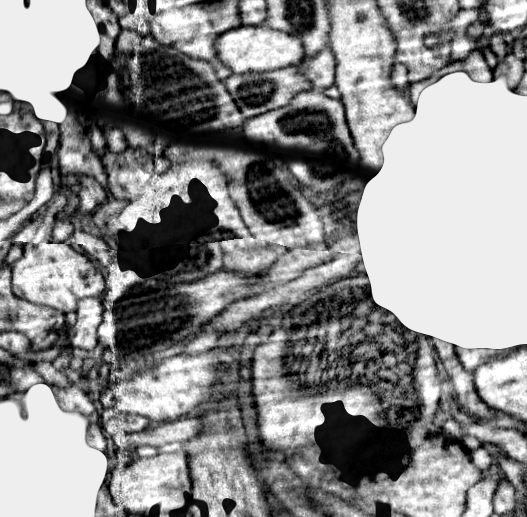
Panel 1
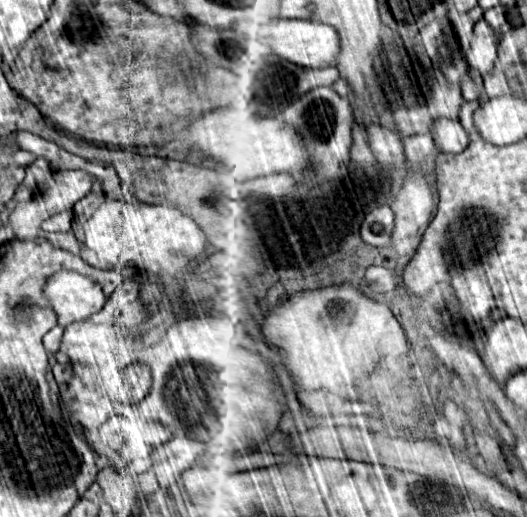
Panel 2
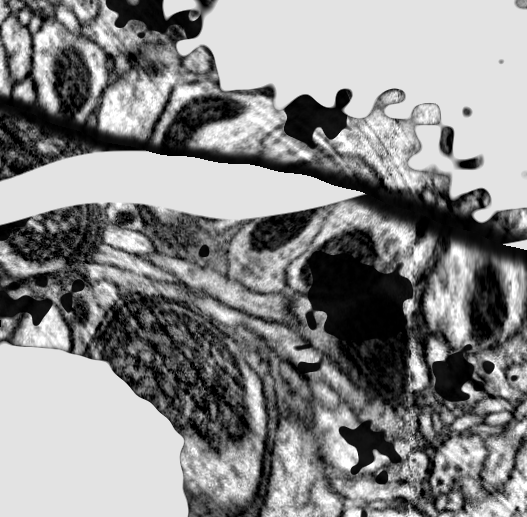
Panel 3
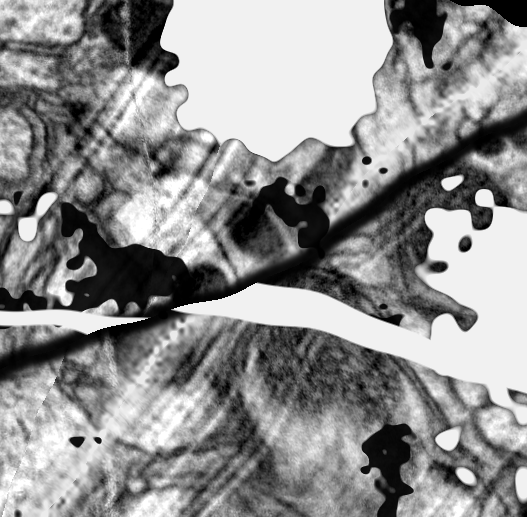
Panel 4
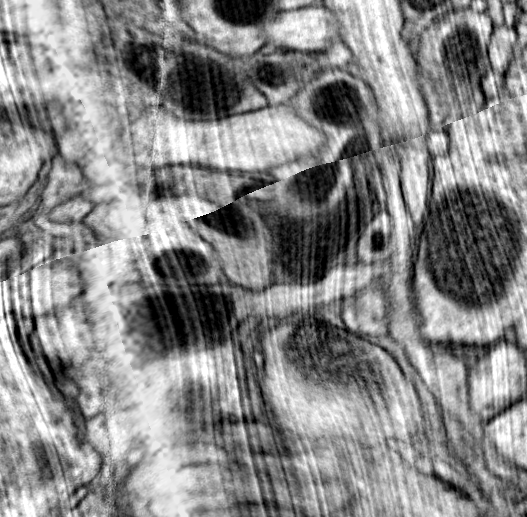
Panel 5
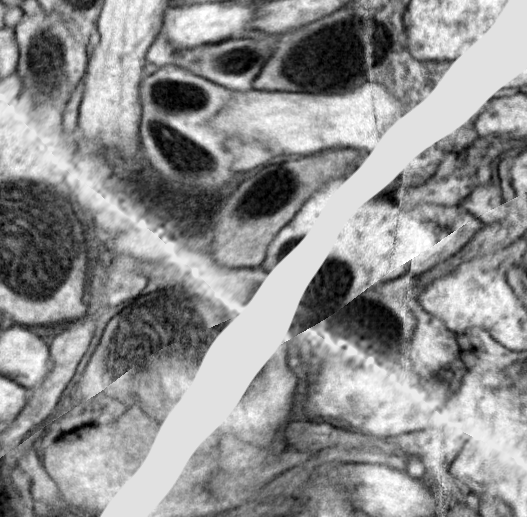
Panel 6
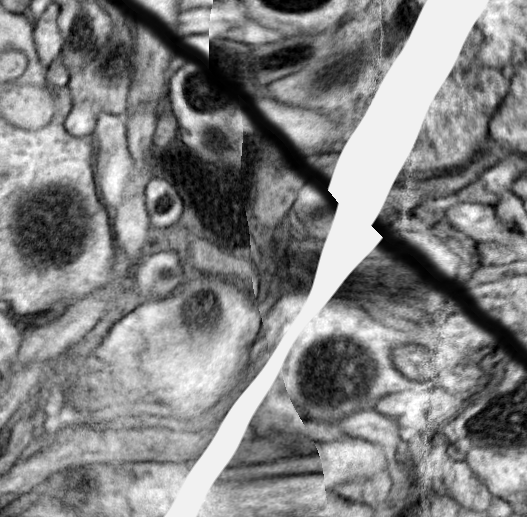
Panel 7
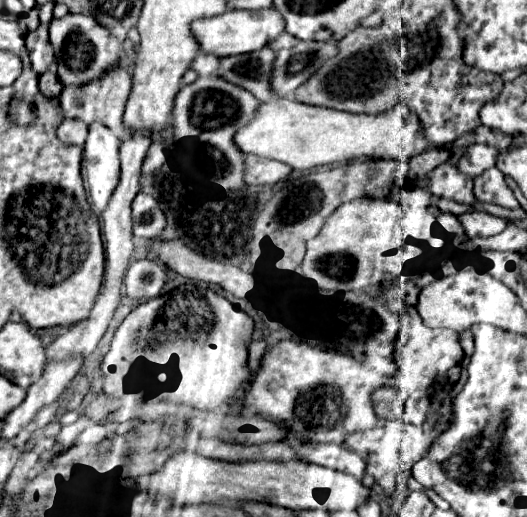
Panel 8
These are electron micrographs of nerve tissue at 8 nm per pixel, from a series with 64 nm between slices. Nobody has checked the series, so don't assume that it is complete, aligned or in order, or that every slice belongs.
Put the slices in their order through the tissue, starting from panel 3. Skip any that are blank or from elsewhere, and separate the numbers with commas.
3, 1, 4, 6, 5, 8, 7, 2

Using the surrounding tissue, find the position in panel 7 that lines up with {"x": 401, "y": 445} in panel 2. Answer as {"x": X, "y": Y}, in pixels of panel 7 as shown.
{"x": 107, "y": 437}

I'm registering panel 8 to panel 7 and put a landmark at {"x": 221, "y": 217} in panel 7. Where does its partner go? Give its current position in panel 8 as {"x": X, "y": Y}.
{"x": 209, "y": 233}

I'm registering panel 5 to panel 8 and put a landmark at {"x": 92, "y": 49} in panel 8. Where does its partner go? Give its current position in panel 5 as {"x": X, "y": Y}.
{"x": 449, "y": 41}

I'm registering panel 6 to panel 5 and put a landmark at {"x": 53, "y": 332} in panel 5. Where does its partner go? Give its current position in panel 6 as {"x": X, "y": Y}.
{"x": 440, "y": 346}

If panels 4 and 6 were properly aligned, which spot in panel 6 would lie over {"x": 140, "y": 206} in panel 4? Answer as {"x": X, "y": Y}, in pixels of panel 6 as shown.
{"x": 409, "y": 232}

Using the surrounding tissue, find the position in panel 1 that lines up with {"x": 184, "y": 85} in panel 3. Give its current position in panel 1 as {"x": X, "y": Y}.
{"x": 333, "y": 99}

